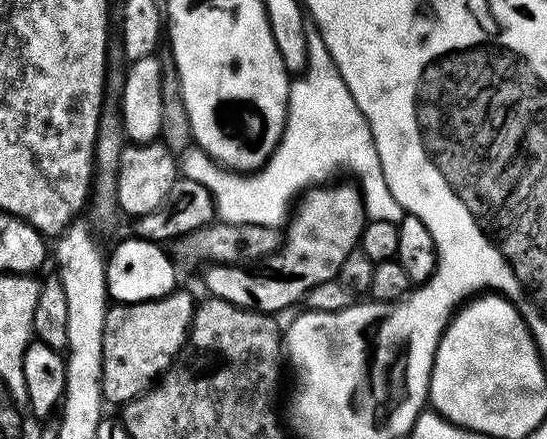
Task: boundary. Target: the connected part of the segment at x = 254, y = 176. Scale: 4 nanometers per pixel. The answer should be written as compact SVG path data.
M309 26L307 64L289 83L289 115L285 118L281 143L273 149L273 155L260 170L230 172L218 166L209 155L193 148L180 155L180 173L203 184L203 188L211 192L213 209L222 223L280 227L290 217L298 195L336 179L340 170L357 177L355 182L370 219L401 221L403 211L395 196L391 196L391 188L387 188L371 128L363 112L359 112L359 104L355 104L347 84L343 84L343 76L339 76L339 68L335 68L335 60L331 52L327 52L323 36L317 38L317 35L313 34L313 26Z

